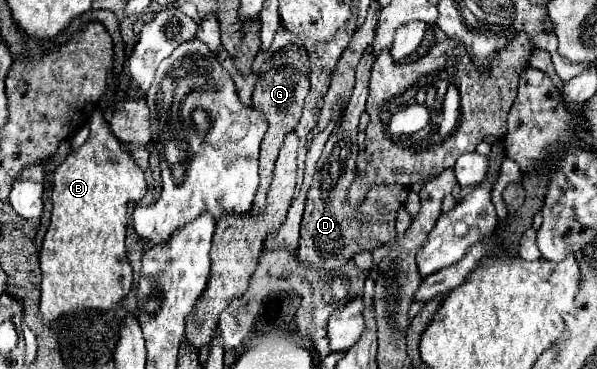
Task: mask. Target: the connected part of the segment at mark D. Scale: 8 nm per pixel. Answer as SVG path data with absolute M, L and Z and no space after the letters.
M366 47L358 63L358 69L356 69L356 85L348 101L348 107L344 111L342 125L338 125L338 129L326 141L324 153L320 155L316 163L312 187L308 189L306 211L304 211L302 229L300 229L298 259L304 263L312 263L316 267L326 267L326 271L340 269L356 253L368 251L368 249L372 251L378 245L394 239L396 237L396 213L408 197L408 189L402 185L374 185L372 189L368 189L360 205L348 203L348 189L358 177L356 135L358 135L358 119L366 111L368 79L370 79L372 61L374 61L374 51L372 47Z

